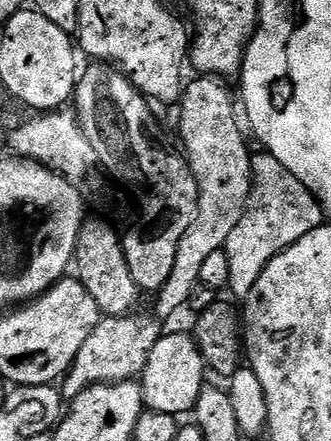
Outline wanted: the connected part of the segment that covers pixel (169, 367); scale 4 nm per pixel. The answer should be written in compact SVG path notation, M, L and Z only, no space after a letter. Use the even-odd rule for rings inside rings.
M170 332L160 336L157 346L153 346L149 362L141 373L141 387L143 403L150 411L179 418L182 417L182 412L190 413L195 407L197 398L205 386L205 365L201 350L195 344L194 335Z

